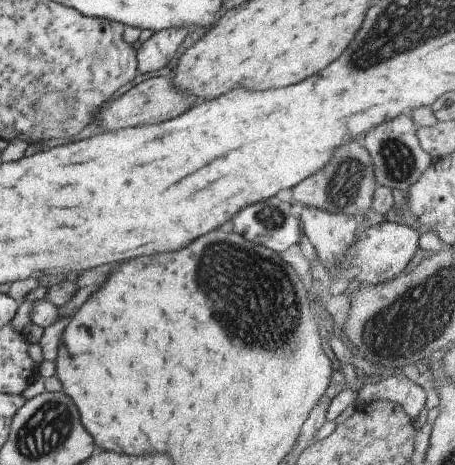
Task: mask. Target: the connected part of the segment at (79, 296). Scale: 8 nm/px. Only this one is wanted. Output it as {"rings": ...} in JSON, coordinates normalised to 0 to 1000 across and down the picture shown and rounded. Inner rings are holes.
{"rings":[[[229,570],[229,574],[211,574],[211,578],[198,578],[193,587],[176,591],[167,609],[167,626],[141,656],[127,660],[130,682],[158,682],[165,669],[191,647],[191,641],[215,626],[220,617],[220,604],[229,604],[229,596],[251,578],[251,570]]]}

